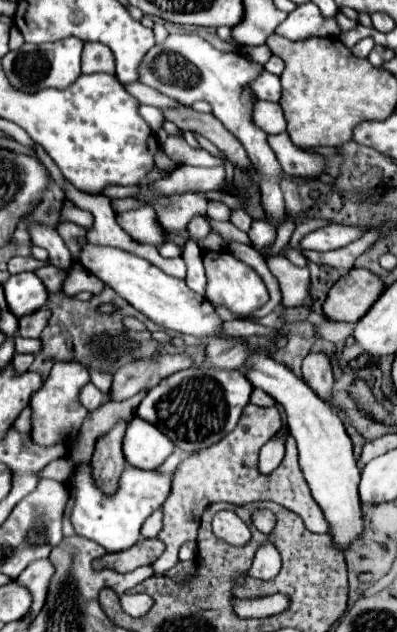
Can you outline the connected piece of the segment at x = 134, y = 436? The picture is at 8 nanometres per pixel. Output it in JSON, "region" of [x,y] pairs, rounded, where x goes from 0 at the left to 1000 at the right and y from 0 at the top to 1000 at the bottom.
{"region":[[[338,658],[312,687],[312,725],[353,744],[393,744],[433,715],[438,703],[388,671]]]}

